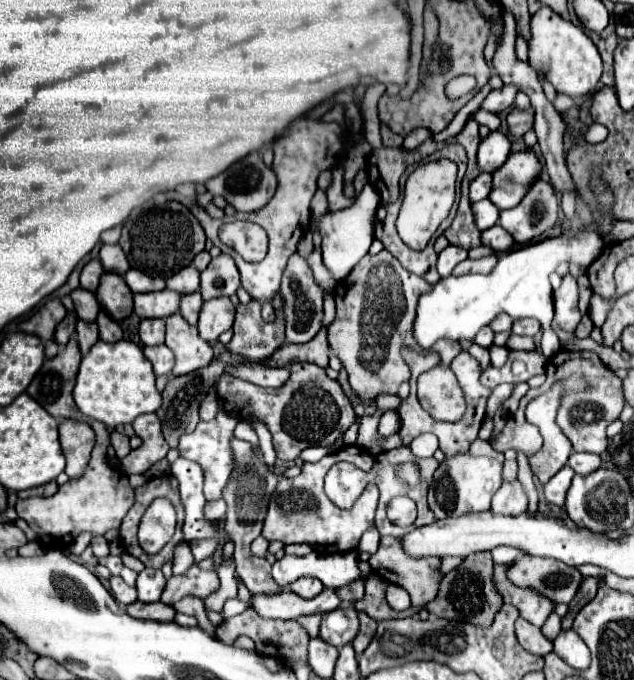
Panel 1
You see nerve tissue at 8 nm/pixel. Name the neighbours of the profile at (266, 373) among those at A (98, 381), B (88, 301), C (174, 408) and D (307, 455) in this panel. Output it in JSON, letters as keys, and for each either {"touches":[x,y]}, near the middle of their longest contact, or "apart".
{"A":"apart","B":"apart","C":{"touches":[232,363]},"D":"apart"}

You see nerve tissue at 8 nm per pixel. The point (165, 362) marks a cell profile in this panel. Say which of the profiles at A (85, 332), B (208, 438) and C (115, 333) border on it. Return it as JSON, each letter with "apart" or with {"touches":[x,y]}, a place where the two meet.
{"A":"apart","B":"apart","C":"apart"}

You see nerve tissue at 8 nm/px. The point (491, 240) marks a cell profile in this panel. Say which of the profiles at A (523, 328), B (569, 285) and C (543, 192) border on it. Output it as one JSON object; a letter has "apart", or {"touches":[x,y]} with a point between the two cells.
{"A":"apart","B":"apart","C":{"touches":[507,231]}}

